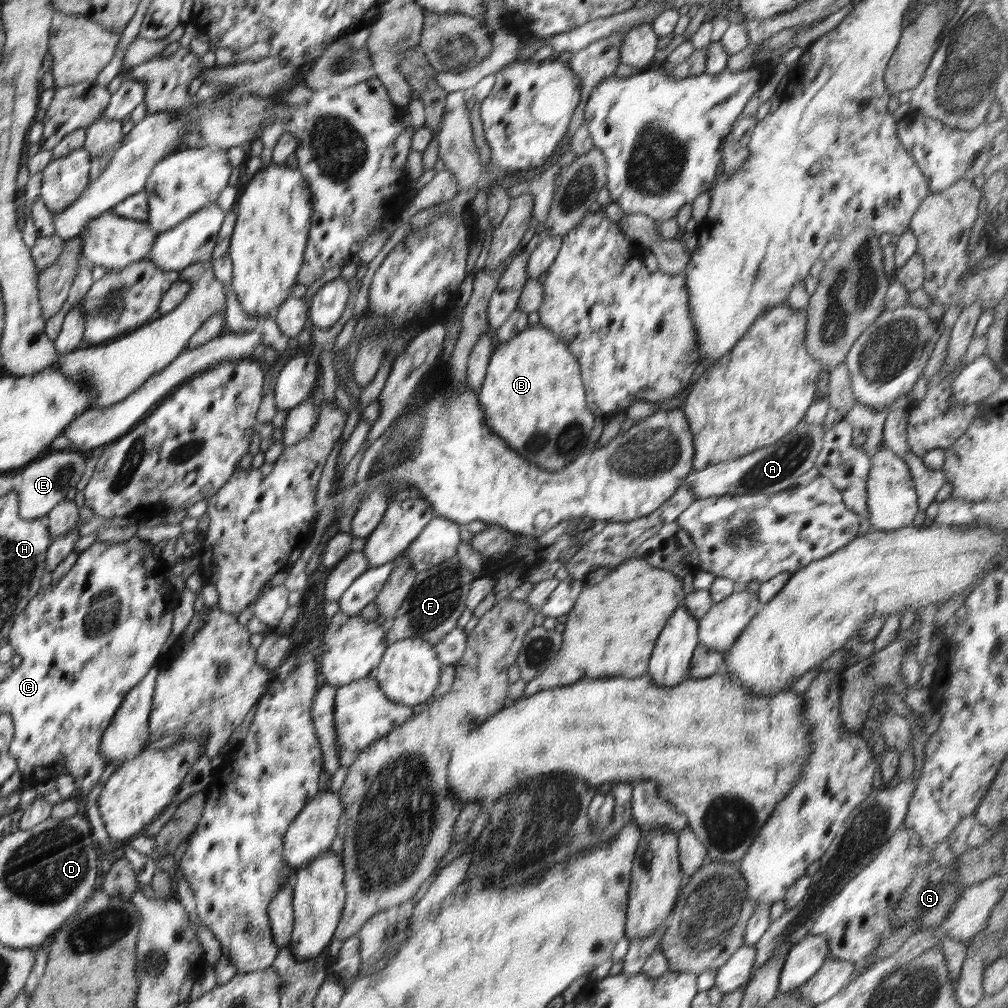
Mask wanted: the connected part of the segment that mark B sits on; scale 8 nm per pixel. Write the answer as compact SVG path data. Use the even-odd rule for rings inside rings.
M541 324L526 327L514 336L514 338L508 340L508 342L497 344L493 350L484 382L482 382L481 389L477 395L479 396L480 406L483 408L485 417L487 418L487 425L490 426L514 452L518 453L520 458L526 459L526 462L541 462L542 465L547 466L550 472L562 470L571 462L574 462L574 459L578 458L578 455L590 445L588 444L588 440L590 440L590 432L592 432L592 426L594 426L595 416L587 407L586 391L584 390L581 378L580 365L576 358L574 358L572 352L570 352L568 345L559 338L556 338L556 335L550 329L544 328Z

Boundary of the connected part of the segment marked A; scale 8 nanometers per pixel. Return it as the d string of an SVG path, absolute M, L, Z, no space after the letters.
M802 419L785 437L773 445L750 451L744 456L718 461L699 471L692 471L684 484L690 487L696 499L711 496L740 496L743 494L774 494L792 487L798 478L815 466L817 454L823 447L822 424L810 424Z

